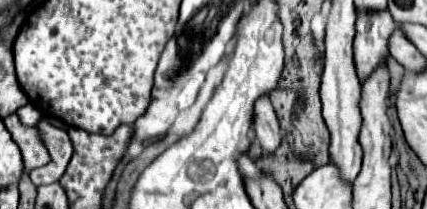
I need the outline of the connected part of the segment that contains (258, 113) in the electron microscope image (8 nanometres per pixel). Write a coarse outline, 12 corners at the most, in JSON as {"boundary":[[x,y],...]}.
{"boundary":[[267,98],[255,106],[255,136],[265,154],[281,146],[281,128]]}

